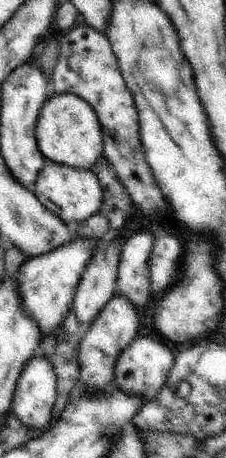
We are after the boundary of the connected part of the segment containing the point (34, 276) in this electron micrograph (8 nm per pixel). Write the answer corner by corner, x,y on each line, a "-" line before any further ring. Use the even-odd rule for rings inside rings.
74,239
46,255
29,258
20,266
16,281
18,281
22,309
24,309
26,317
30,317
32,321
36,322
42,338
48,337
48,335
56,337
58,331
62,329
64,317
70,311
72,297
76,293
76,285
80,283
80,277
88,265
90,257
94,255
94,249
96,249
96,241

